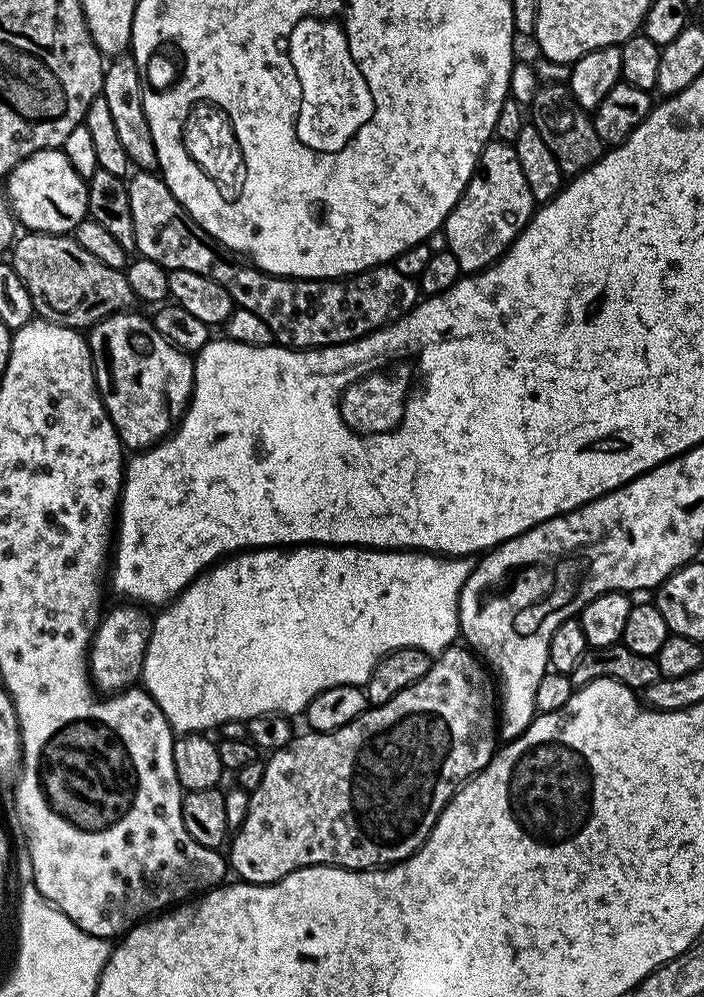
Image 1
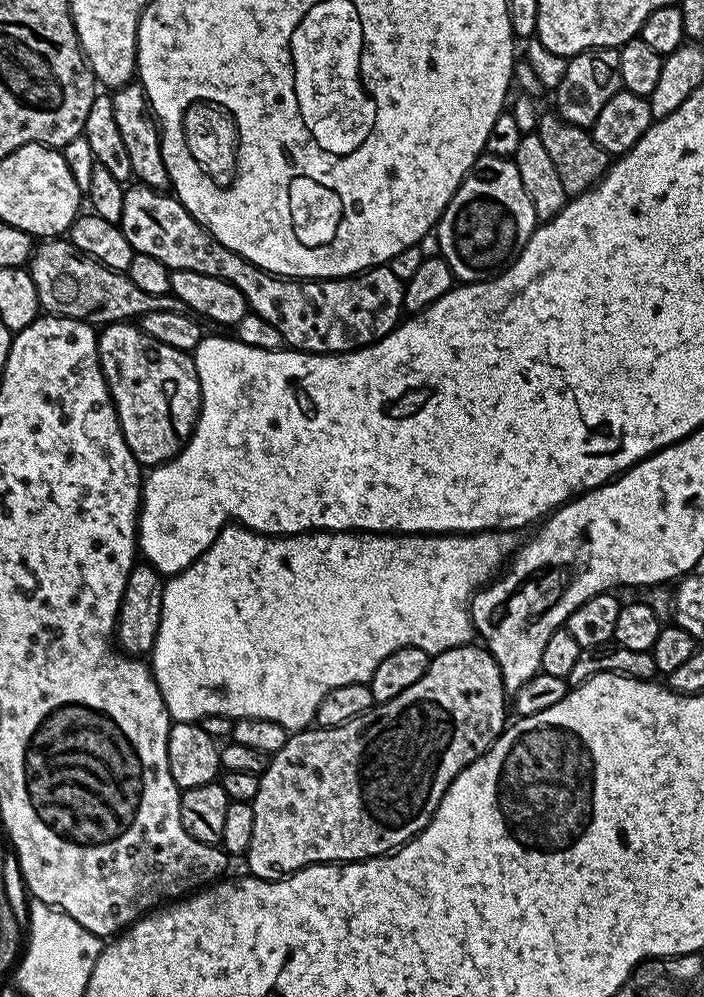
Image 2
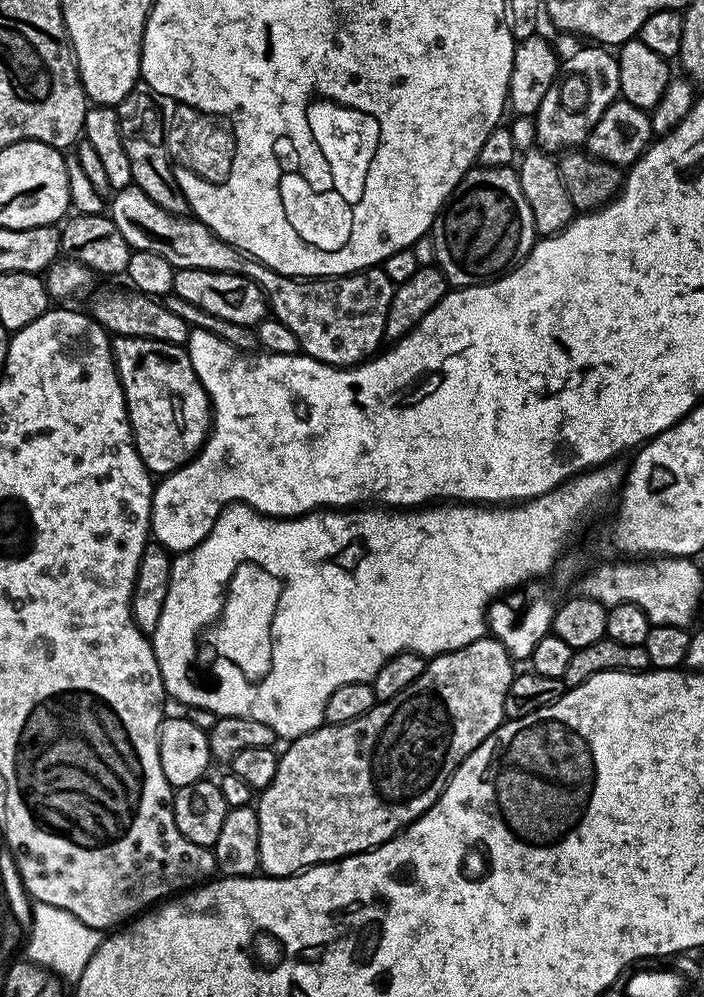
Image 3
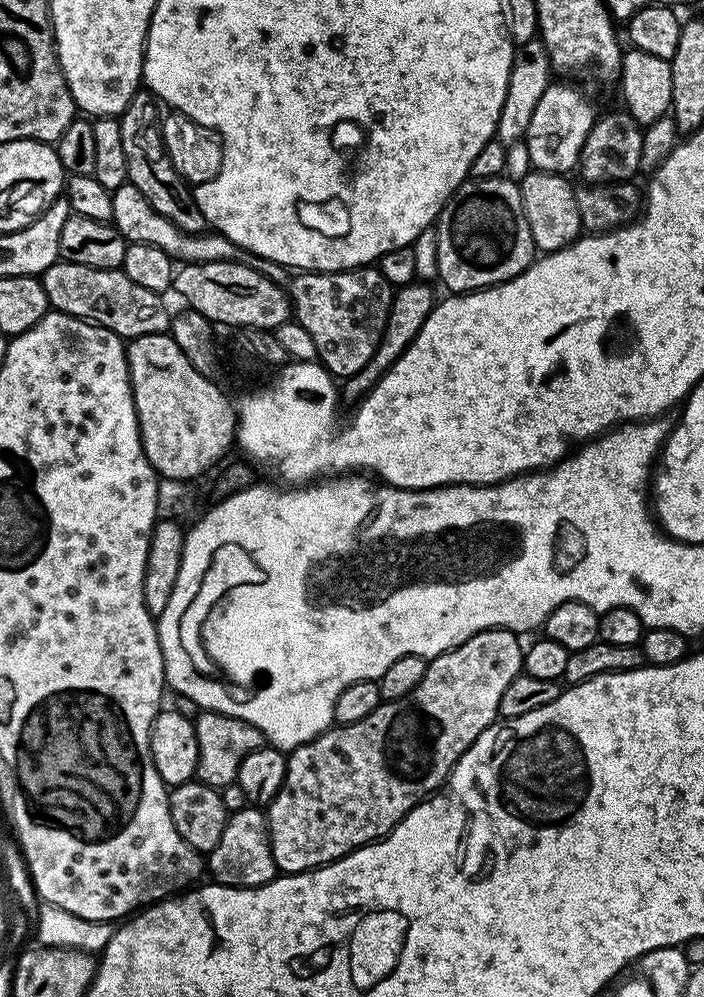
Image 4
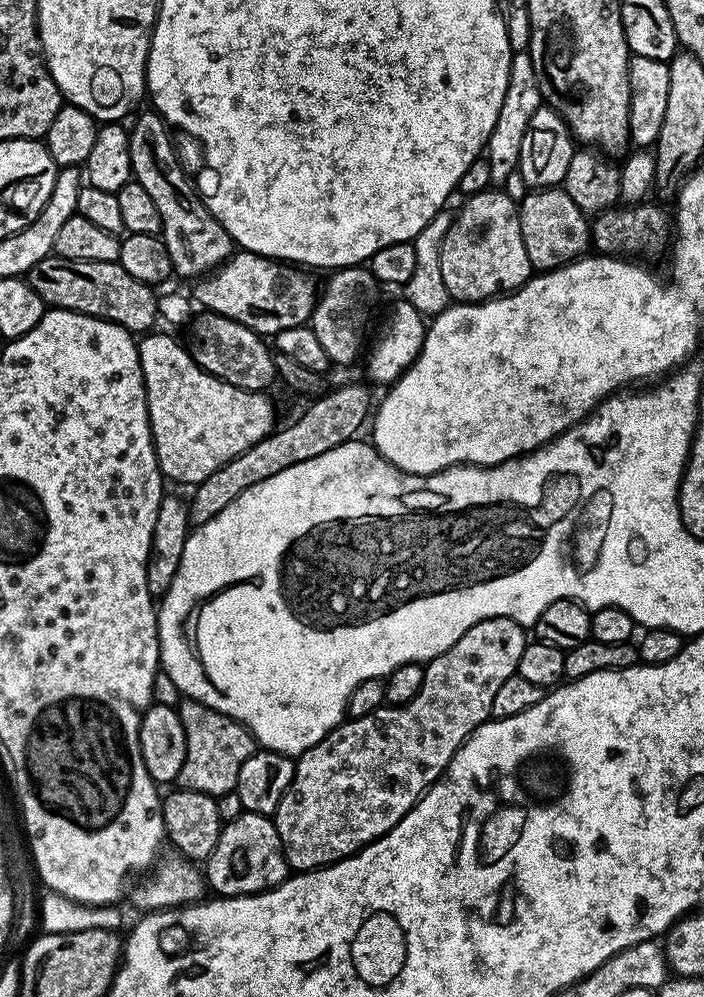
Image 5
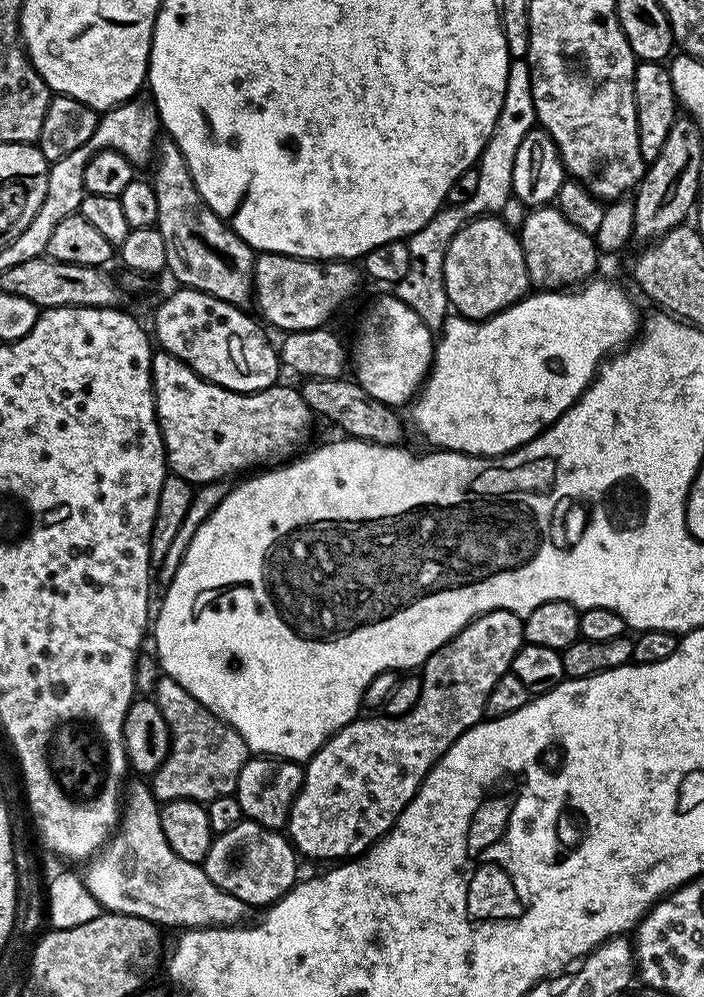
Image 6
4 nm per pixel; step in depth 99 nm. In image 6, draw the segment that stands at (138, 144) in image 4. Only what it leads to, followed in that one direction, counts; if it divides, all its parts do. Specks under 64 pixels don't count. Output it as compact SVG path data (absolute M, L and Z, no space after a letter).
M164 138L157 143L154 153L154 165L156 169L150 175L152 189L156 191L158 198L158 218L154 227L162 234L162 242L166 242L166 269L167 275L172 275L177 285L194 290L202 290L214 298L222 298L222 302L247 305L253 299L254 270L256 269L257 253L238 235L233 228L229 228L225 221L221 220L214 210L198 194L198 190L192 181L190 170L184 161L184 155L180 147L171 138Z

